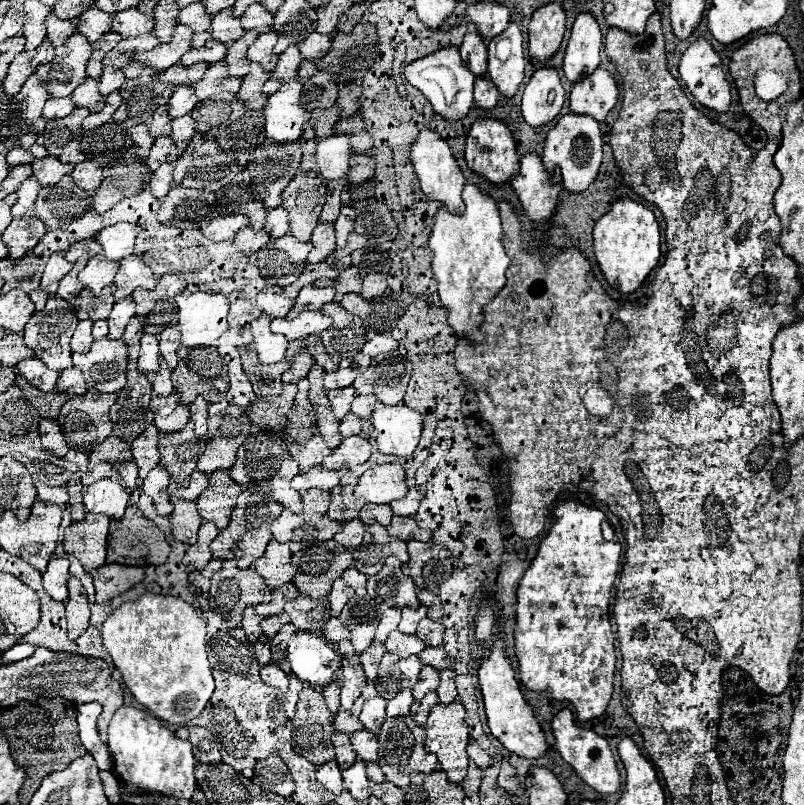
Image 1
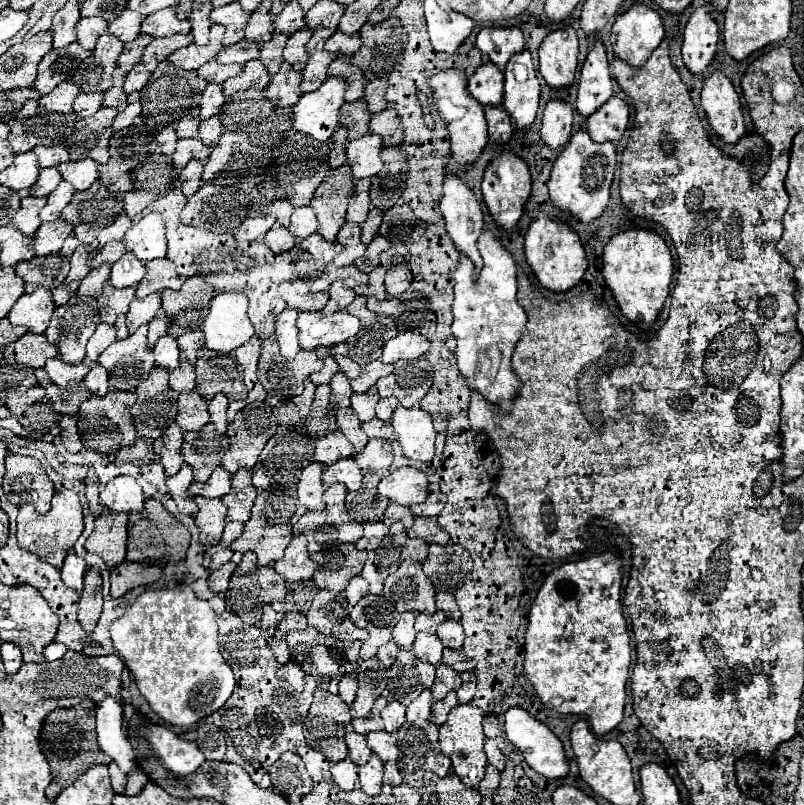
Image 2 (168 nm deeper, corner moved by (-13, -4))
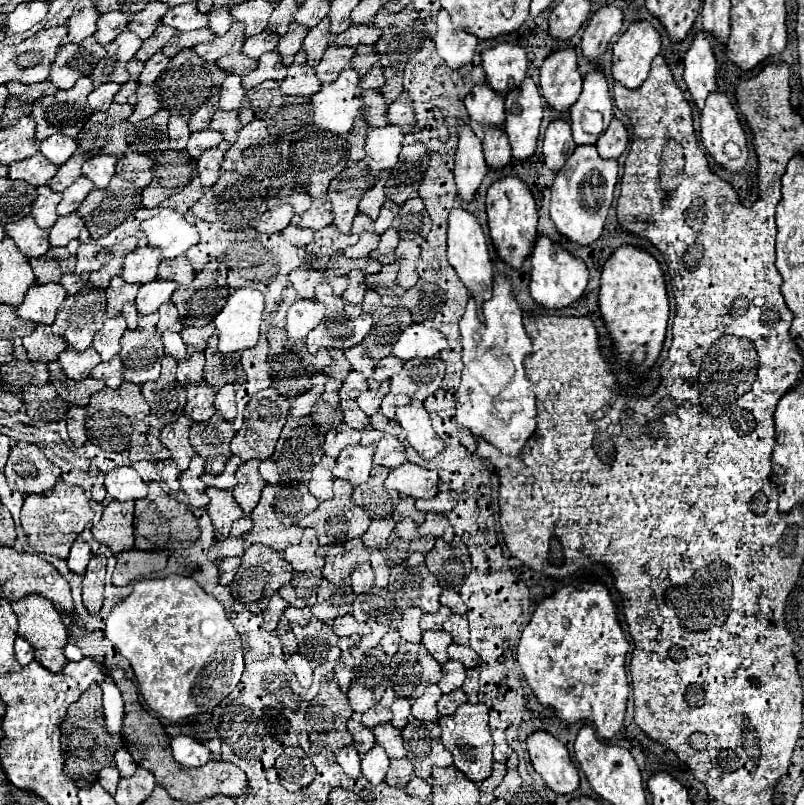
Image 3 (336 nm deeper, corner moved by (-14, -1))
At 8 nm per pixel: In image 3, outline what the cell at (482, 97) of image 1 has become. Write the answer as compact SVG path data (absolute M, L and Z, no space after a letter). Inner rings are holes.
M486 127L484 129L484 157L490 169L504 167L512 161L508 135L504 135L504 127Z

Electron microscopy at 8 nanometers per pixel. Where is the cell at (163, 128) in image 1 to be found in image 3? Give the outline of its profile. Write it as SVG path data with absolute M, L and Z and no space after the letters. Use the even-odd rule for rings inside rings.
M200 109L192 115L190 119L190 131L200 131L200 129L208 129L208 123L214 115L214 109Z

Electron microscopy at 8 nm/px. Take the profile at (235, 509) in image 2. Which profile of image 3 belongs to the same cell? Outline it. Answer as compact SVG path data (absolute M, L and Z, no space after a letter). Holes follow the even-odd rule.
M256 459L244 461L236 471L236 479L238 479L238 485L234 487L232 495L240 505L240 509L244 511L244 515L250 515L260 501L262 487L266 485L266 481L258 473L258 461Z

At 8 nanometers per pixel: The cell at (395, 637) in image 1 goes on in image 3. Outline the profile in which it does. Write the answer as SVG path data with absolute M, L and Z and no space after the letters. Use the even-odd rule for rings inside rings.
M424 631L422 633L422 643L438 663L448 661L446 647L452 643L452 639L450 639L450 635L446 631Z

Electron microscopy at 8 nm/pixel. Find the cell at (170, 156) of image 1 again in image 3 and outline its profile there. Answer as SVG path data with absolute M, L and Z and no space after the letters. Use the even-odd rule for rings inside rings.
M196 131L190 135L188 139L188 145L186 145L186 151L192 159L198 159L202 155L202 151L206 149L212 149L212 147L218 147L222 141L222 137L210 133L210 131Z

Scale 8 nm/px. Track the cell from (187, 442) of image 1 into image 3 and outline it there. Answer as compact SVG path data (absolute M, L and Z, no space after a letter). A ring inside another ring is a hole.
M214 415L208 421L192 421L190 427L190 443L194 453L200 453L206 461L204 471L212 475L220 475L224 463L232 457L230 439L236 435L230 421L222 415Z

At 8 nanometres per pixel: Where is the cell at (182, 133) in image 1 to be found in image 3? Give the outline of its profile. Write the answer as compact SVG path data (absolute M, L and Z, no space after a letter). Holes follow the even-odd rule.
M218 109L212 117L212 123L210 123L210 129L212 131L218 131L222 135L222 139L226 139L228 143L234 143L236 141L236 131L240 129L240 121L238 121L238 111L232 109L232 111L222 111Z

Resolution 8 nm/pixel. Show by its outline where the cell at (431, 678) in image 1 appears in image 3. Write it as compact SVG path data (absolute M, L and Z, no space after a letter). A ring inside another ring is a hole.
M450 659L448 663L442 665L442 681L438 683L438 687L440 687L440 691L446 695L446 693L462 687L464 679L466 679L466 669L464 669L464 665L462 665L460 661L452 661L452 659Z

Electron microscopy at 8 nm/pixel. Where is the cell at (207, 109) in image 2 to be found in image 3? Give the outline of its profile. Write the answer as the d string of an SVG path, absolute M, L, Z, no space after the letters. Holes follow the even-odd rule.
M228 75L220 87L220 109L244 107L244 87L240 75Z

